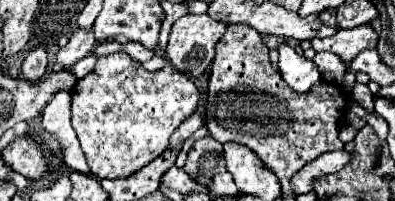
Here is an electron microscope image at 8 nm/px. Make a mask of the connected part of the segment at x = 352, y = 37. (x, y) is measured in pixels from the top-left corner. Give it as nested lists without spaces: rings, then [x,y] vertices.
[[[358,26],[352,30],[338,30],[330,38],[314,38],[312,48],[316,52],[334,52],[338,54],[346,66],[366,48],[376,48],[378,34],[372,26]]]

